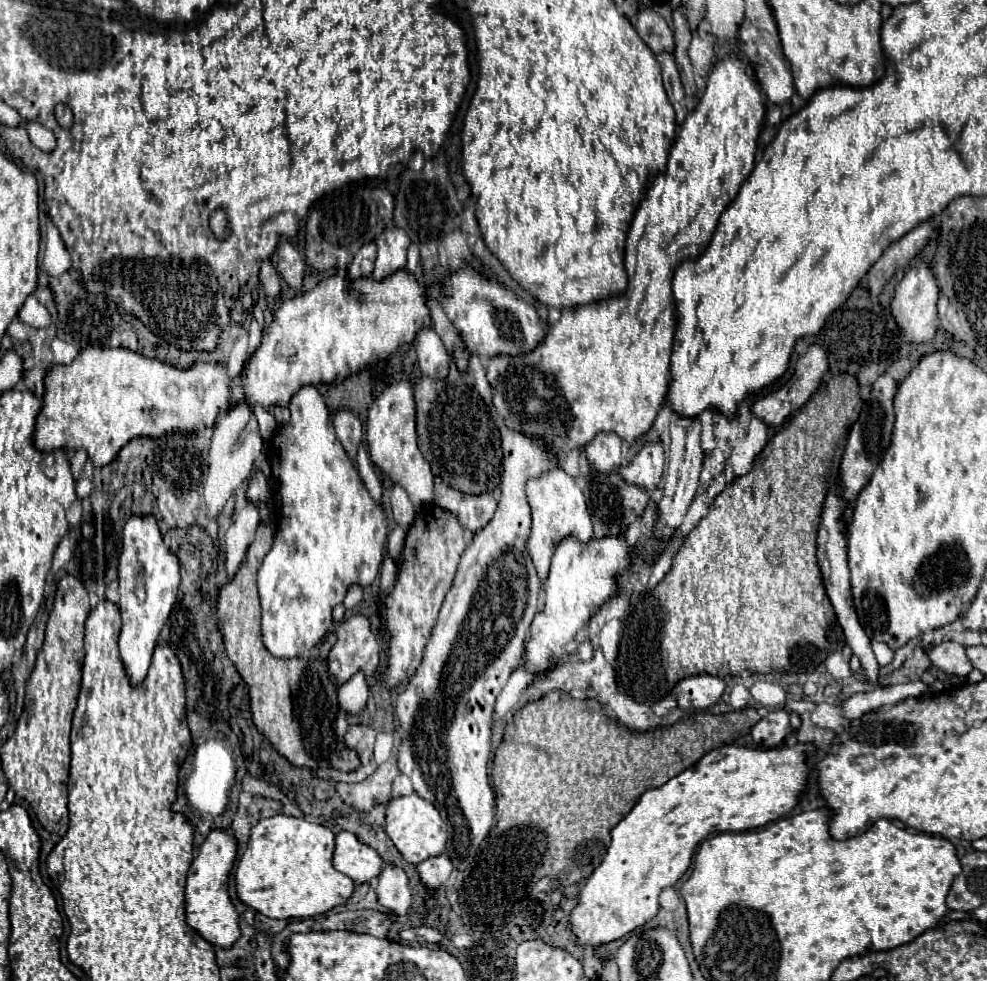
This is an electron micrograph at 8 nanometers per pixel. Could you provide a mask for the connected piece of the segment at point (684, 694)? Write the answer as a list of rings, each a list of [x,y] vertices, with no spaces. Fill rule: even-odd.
[[[702,673],[702,675],[694,675],[678,681],[676,687],[672,689],[672,697],[676,699],[680,709],[690,709],[690,707],[706,709],[718,703],[724,689],[726,689],[726,683],[720,677]]]

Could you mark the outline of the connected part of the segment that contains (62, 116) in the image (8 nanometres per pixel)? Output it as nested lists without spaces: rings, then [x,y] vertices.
[[[58,105],[56,107],[56,121],[60,123],[60,127],[68,129],[72,127],[72,111],[66,105]]]

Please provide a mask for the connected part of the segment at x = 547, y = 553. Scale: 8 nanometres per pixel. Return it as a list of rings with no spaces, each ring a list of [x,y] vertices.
[[[552,467],[548,473],[536,479],[530,479],[526,483],[526,495],[532,507],[532,535],[528,539],[528,551],[538,571],[538,577],[544,581],[548,577],[548,567],[550,567],[550,557],[554,555],[554,547],[564,537],[570,537],[570,535],[584,543],[590,541],[592,523],[590,523],[582,489],[576,485],[574,477],[570,477],[562,467]]]

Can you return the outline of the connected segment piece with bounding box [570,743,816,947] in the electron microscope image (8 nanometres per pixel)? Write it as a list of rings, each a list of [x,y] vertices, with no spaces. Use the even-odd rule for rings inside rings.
[[[796,743],[792,747],[752,749],[744,745],[722,745],[708,751],[694,767],[672,777],[662,787],[646,791],[634,809],[612,829],[612,843],[600,867],[588,877],[580,891],[580,903],[570,915],[572,929],[580,945],[598,947],[602,943],[620,939],[648,923],[660,909],[658,895],[664,887],[672,887],[690,867],[694,849],[710,833],[724,831],[748,831],[764,827],[770,821],[790,813],[804,789],[808,787],[806,759],[816,753],[812,743]]]

